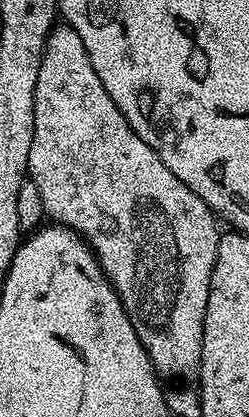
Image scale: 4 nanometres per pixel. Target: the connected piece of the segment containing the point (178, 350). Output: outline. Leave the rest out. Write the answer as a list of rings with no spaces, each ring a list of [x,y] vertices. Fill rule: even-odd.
[[[68,25],[55,26],[46,41],[46,49],[42,52],[42,64],[40,65],[40,77],[36,81],[36,93],[34,94],[34,140],[30,150],[29,178],[40,189],[42,209],[51,220],[57,221],[61,226],[70,227],[77,231],[87,243],[94,256],[98,258],[98,264],[102,272],[110,280],[114,291],[120,297],[132,325],[136,329],[136,337],[144,345],[148,357],[152,361],[155,372],[163,380],[166,379],[190,379],[198,374],[198,362],[202,359],[202,326],[204,325],[204,313],[208,305],[208,293],[210,292],[210,278],[214,272],[214,262],[218,256],[218,241],[220,230],[214,222],[216,216],[204,200],[188,185],[184,185],[162,163],[162,158],[130,128],[124,113],[112,101],[112,97],[104,89],[100,77],[92,69],[92,61],[84,49],[84,41]]]

